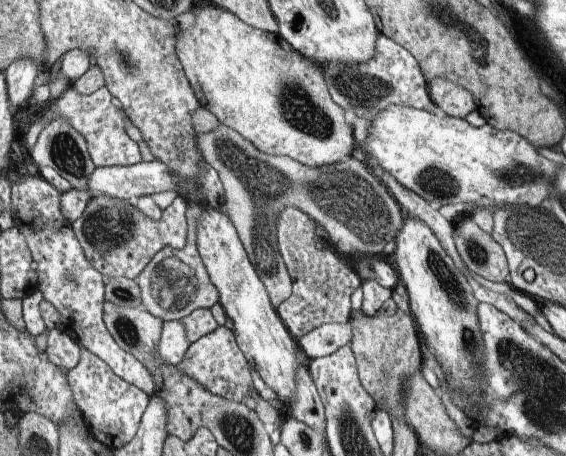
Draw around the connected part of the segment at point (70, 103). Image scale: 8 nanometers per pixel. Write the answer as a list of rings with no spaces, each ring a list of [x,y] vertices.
[[[72,85],[53,104],[47,103],[47,111],[56,106],[56,116],[52,119],[67,118],[70,124],[85,138],[90,158],[97,168],[103,166],[130,166],[141,162],[141,151],[131,137],[125,132],[123,108],[113,104],[113,95],[107,86],[95,90],[91,95],[80,94]]]

